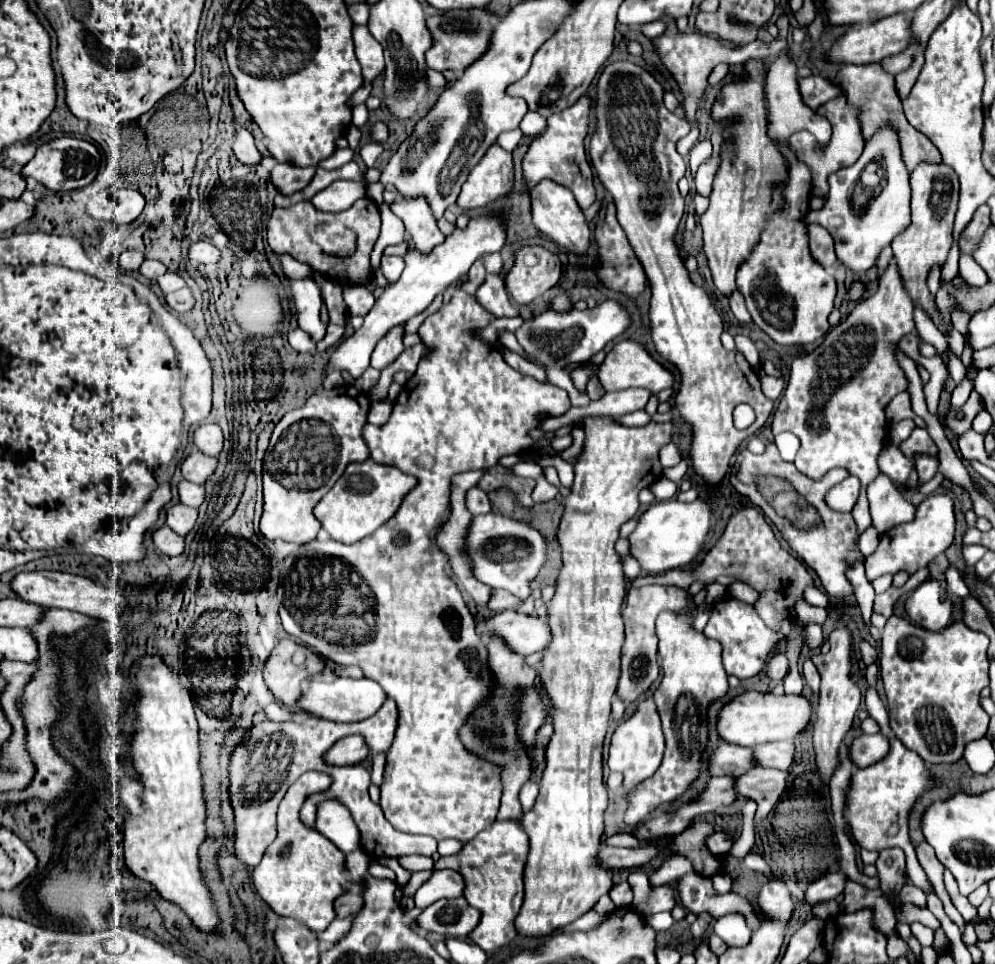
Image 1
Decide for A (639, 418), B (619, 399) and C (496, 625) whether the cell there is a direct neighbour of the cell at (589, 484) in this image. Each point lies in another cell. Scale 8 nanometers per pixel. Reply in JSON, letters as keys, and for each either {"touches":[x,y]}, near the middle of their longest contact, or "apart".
{"A":{"touches":[630,427]},"B":{"touches":[598,417]},"C":{"touches":[551,634]}}

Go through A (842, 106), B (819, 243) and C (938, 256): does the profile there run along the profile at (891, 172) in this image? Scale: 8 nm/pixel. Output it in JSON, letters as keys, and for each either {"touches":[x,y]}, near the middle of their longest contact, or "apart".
{"A":{"touches":[842,167]},"B":{"touches":[830,235]},"C":{"touches":[909,211]}}

